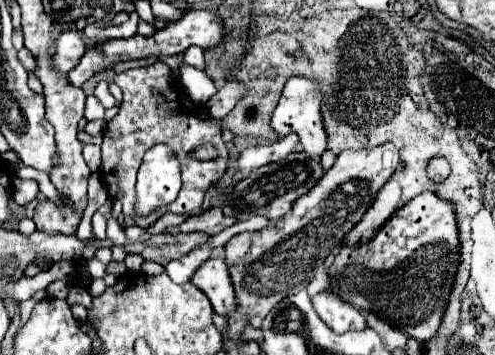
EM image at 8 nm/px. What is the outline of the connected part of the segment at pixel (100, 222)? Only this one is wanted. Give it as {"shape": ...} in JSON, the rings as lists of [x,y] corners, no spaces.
{"shape":[[[98,211],[94,214],[94,221],[92,223],[93,233],[99,239],[106,238],[107,221]]]}

